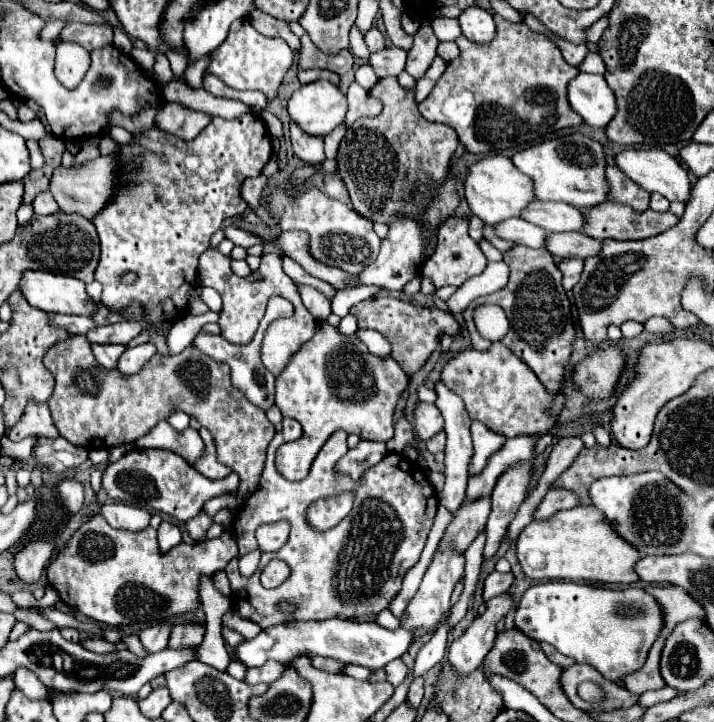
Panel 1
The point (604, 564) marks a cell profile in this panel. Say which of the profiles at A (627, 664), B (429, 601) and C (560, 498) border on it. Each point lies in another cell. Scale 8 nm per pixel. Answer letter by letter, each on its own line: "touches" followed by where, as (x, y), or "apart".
A: touches (565, 580)
B: apart
C: touches (556, 512)

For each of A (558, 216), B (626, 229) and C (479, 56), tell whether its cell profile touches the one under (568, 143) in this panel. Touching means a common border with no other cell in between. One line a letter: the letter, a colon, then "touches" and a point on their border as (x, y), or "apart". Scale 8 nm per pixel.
A: touches (561, 201)
B: touches (598, 204)
C: touches (534, 144)

